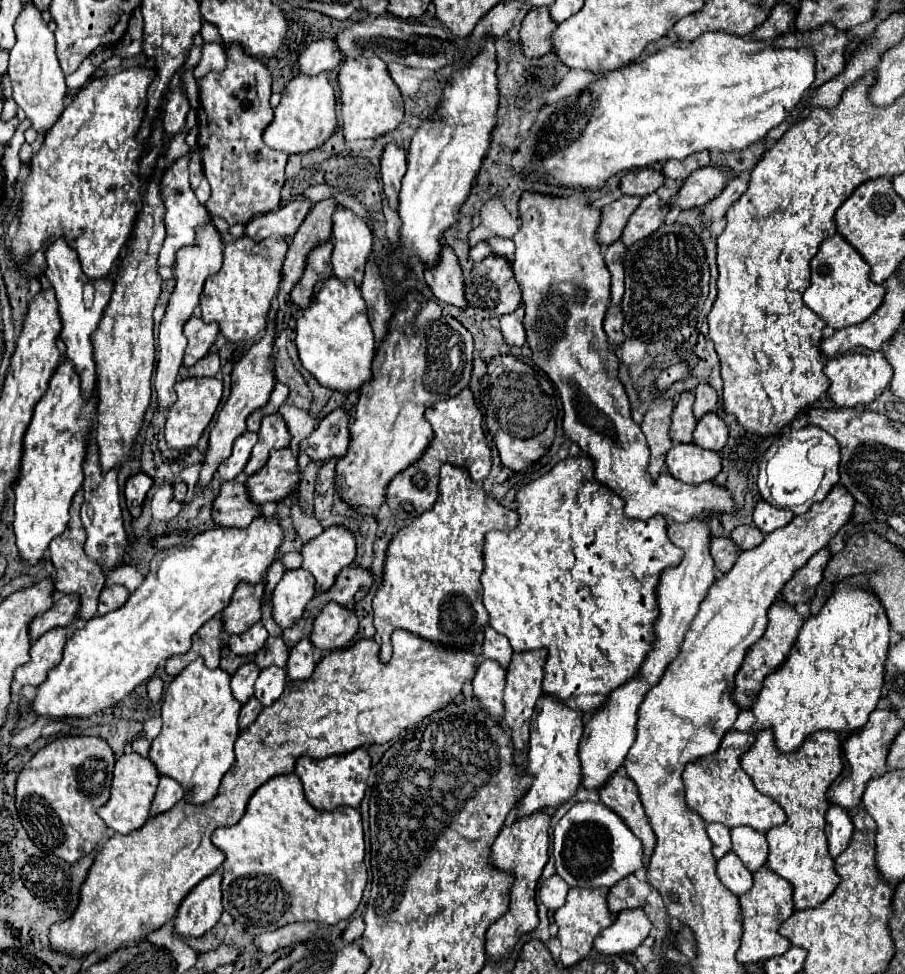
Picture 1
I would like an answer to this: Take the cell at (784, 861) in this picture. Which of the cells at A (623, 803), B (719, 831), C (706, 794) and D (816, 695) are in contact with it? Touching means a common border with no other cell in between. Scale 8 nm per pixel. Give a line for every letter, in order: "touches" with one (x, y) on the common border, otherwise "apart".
A: apart
B: apart
C: touches (760, 791)
D: touches (800, 746)

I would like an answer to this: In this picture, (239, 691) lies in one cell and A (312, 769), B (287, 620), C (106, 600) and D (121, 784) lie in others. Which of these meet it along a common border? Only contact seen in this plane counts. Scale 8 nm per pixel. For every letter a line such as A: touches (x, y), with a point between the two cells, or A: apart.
A: apart
B: apart
C: apart
D: apart

